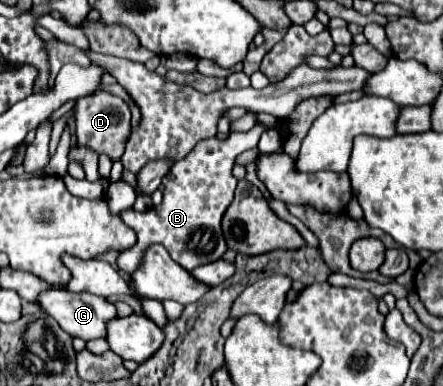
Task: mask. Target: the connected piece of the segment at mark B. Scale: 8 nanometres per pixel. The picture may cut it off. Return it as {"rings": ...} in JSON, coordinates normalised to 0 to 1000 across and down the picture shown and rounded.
{"rings":[[[573,324],[560,345],[519,345],[510,360],[474,355],[451,365],[442,386],[424,396],[424,407],[393,422],[384,443],[370,453],[366,464],[370,516],[361,531],[339,536],[330,547],[307,547],[307,541],[275,547],[275,573],[293,593],[302,593],[312,619],[298,645],[280,645],[266,661],[262,676],[266,697],[280,702],[284,712],[298,712],[321,687],[330,645],[348,630],[370,635],[384,666],[420,702],[501,671],[515,635],[506,624],[497,573],[506,547],[528,516],[528,490],[537,474],[533,459],[524,453],[524,433],[542,396],[578,381],[591,339],[600,339],[596,324]]]}

